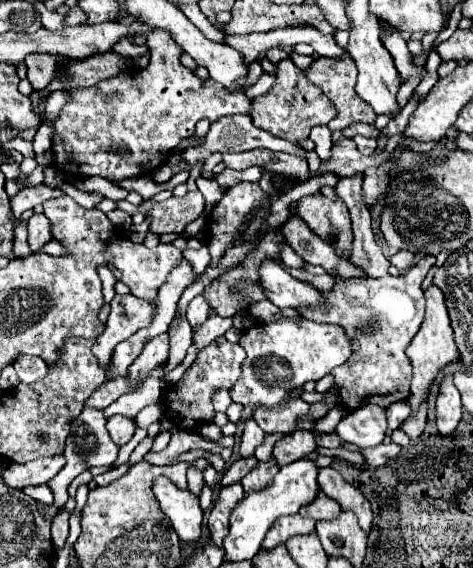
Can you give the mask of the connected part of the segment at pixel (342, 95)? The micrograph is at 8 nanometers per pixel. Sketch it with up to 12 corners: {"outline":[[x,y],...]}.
{"outline":[[350,56],[316,58],[304,70],[338,114],[328,128],[374,124],[372,106],[354,92]]}

